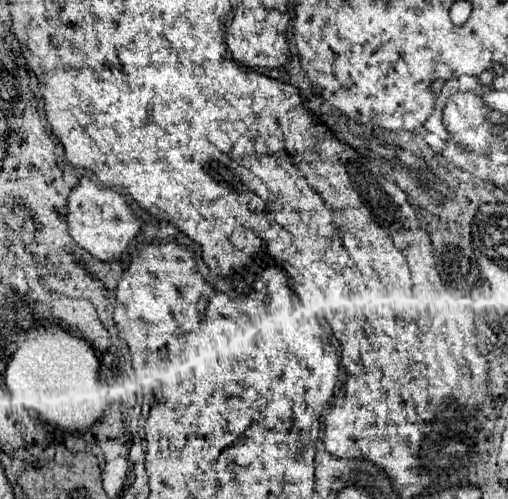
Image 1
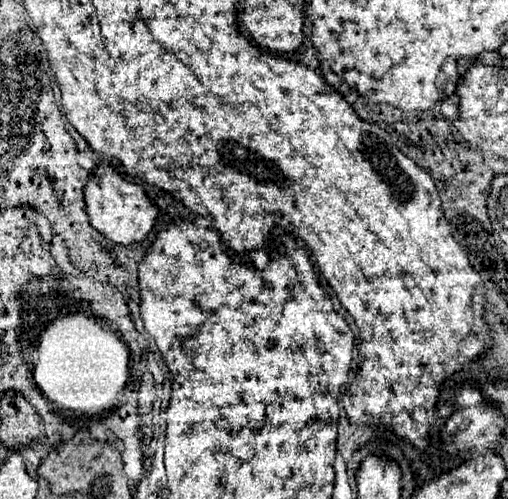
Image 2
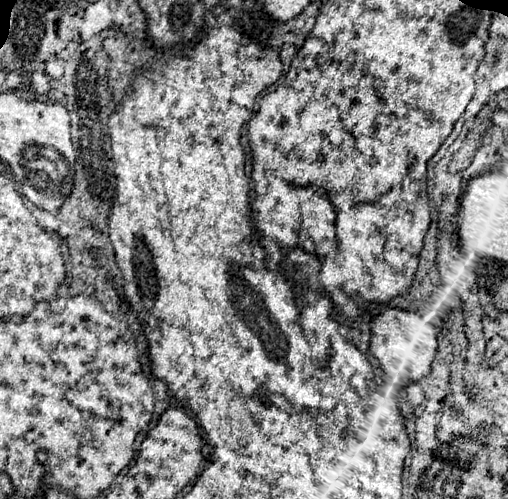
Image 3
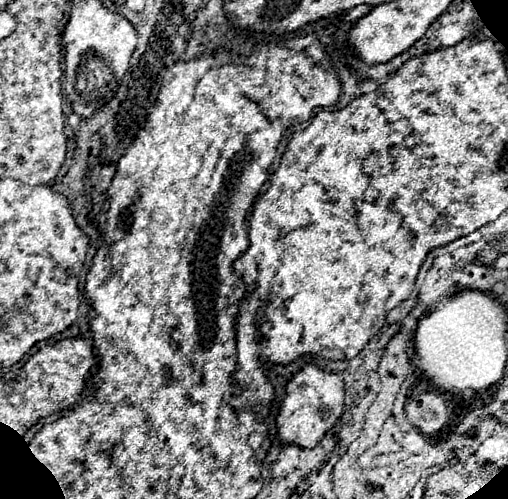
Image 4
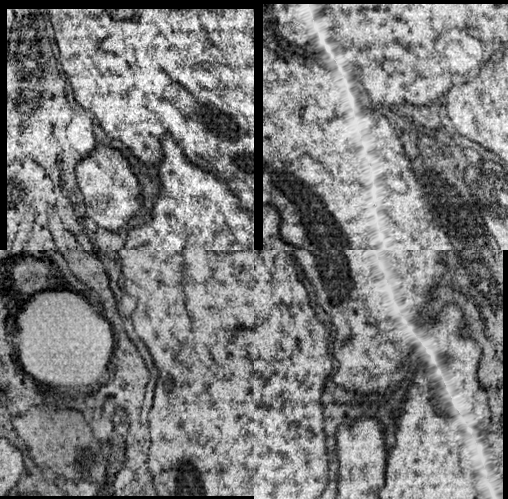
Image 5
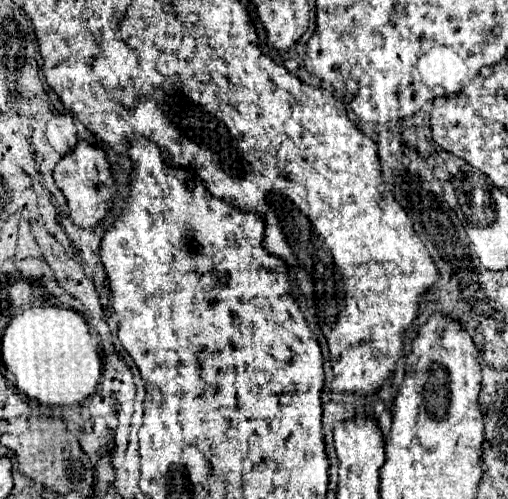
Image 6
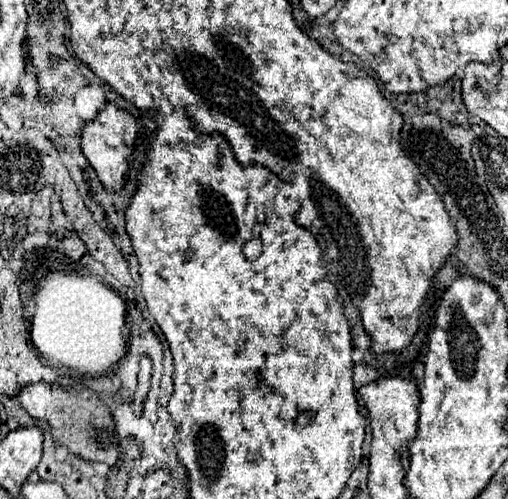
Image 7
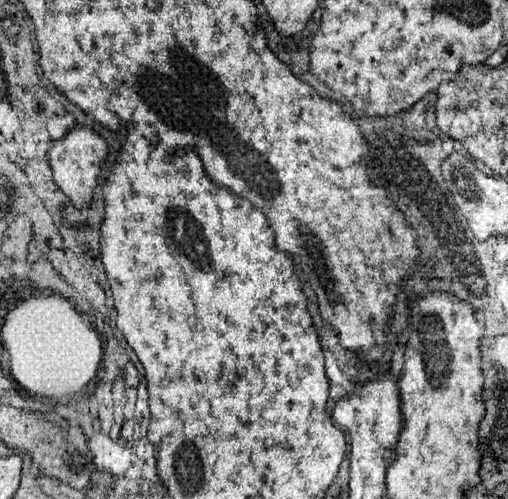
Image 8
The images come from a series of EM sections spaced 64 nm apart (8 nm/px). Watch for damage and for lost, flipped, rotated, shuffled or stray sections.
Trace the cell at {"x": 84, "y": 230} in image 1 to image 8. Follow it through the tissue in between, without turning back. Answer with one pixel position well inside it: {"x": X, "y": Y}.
{"x": 77, "y": 160}

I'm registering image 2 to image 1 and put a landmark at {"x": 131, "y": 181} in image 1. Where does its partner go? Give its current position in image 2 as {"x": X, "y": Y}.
{"x": 152, "y": 169}

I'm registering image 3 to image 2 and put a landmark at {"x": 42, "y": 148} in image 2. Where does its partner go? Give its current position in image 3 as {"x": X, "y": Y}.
{"x": 448, "y": 419}

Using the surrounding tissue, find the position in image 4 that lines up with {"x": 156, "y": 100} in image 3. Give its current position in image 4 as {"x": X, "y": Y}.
{"x": 225, "y": 61}

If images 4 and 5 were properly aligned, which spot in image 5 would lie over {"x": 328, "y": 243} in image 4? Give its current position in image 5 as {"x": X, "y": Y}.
{"x": 227, "y": 296}

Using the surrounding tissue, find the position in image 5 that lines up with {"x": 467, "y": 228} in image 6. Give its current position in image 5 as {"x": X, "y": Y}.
{"x": 483, "y": 210}

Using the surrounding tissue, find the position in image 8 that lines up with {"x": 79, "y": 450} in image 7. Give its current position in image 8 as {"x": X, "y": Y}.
{"x": 57, "y": 481}

